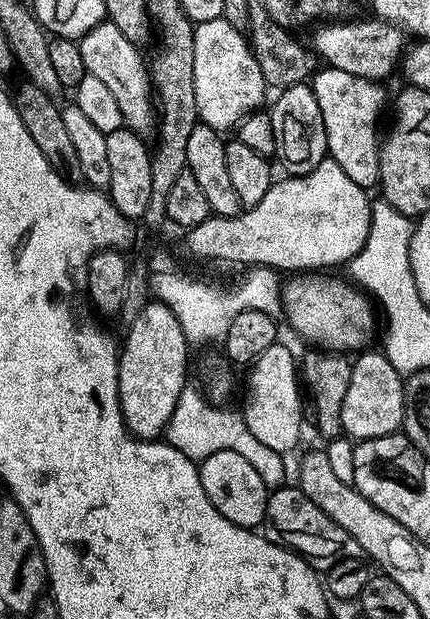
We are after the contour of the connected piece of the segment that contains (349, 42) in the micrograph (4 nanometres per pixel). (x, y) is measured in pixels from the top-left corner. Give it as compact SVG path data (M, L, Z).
M327 20L314 27L315 35L312 36L309 46L320 59L324 58L327 66L337 68L341 72L353 72L353 76L367 78L371 82L379 82L387 78L391 73L396 73L401 59L405 53L404 31L398 26L382 20L370 20L371 22L347 22L348 20Z

